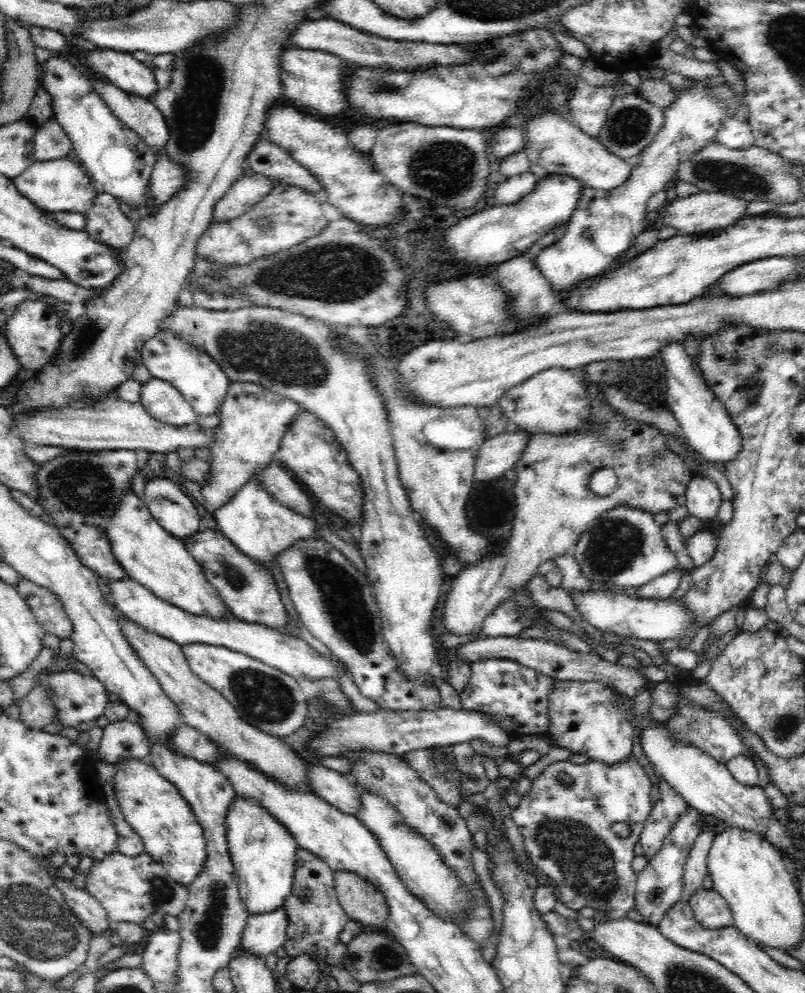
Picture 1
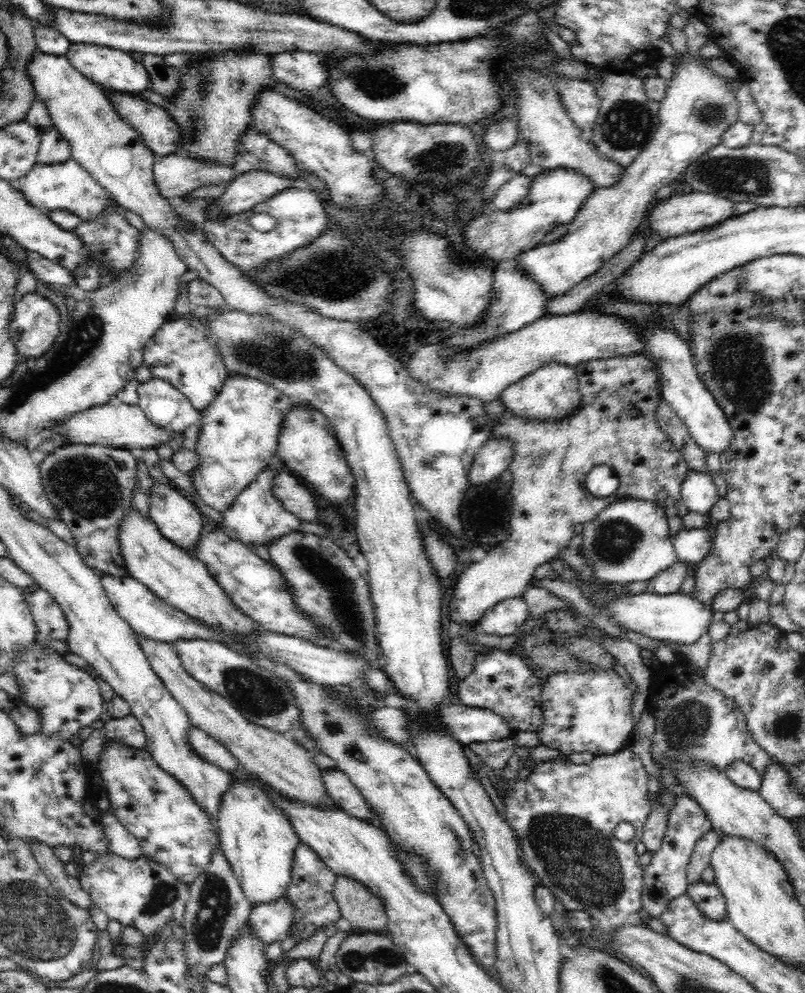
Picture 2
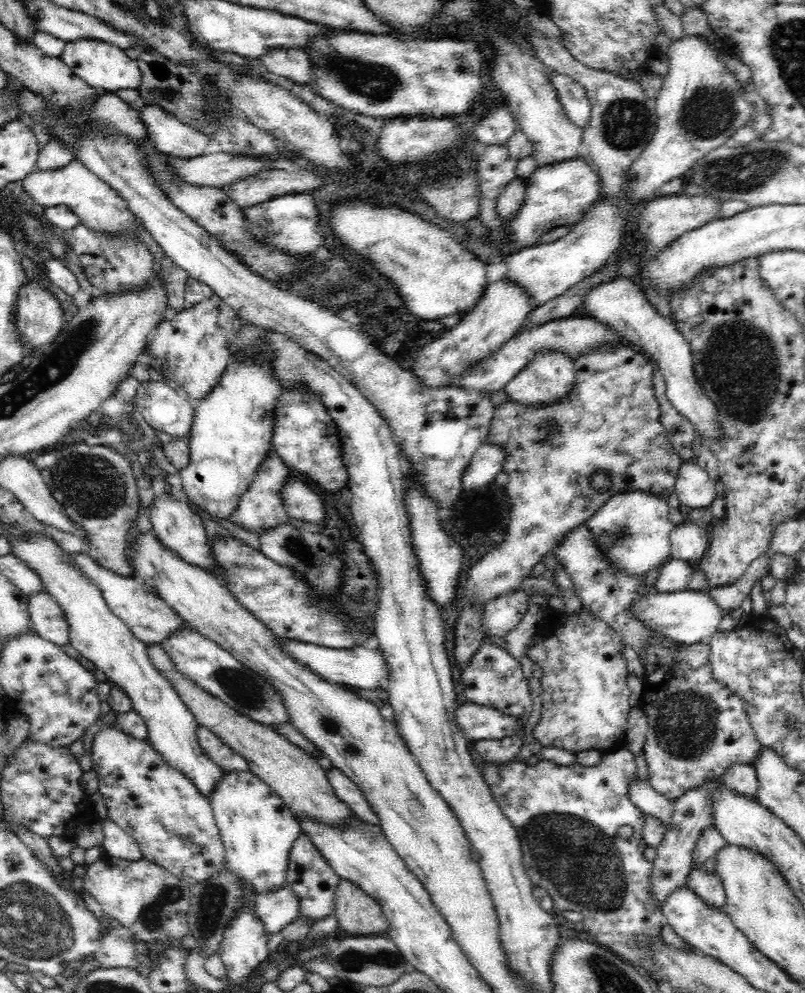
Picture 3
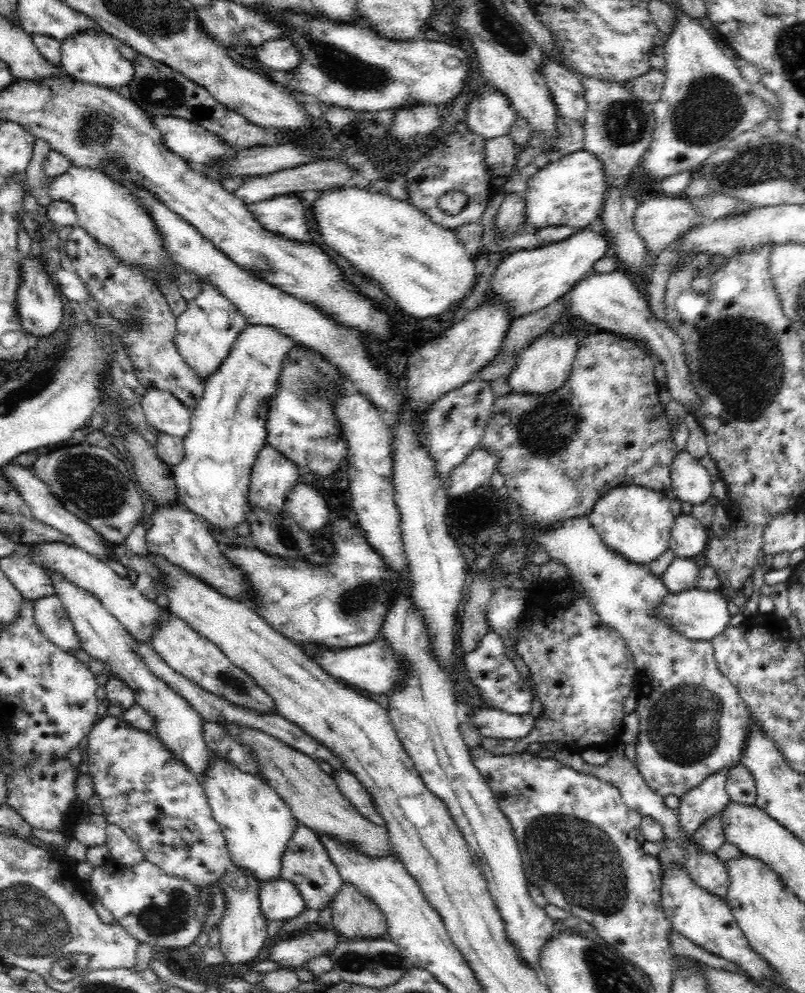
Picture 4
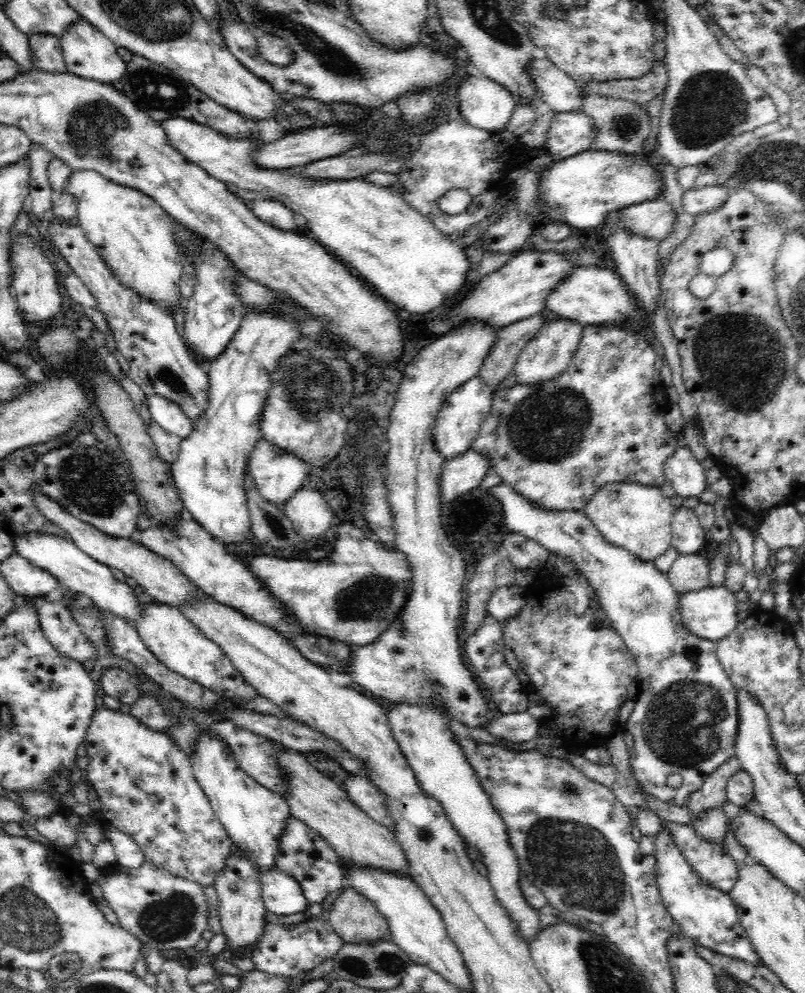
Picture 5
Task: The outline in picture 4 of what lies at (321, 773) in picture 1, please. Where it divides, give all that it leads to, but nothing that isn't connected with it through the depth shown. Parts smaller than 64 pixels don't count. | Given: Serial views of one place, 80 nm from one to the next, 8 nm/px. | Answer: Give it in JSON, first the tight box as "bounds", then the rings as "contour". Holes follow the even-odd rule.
{"bounds":[332,770,386,826],"contour":[[[342,770],[336,771],[332,777],[339,786],[340,792],[356,807],[356,810],[360,811],[360,814],[378,826],[385,826],[386,821],[378,812],[373,798],[354,774]]]}

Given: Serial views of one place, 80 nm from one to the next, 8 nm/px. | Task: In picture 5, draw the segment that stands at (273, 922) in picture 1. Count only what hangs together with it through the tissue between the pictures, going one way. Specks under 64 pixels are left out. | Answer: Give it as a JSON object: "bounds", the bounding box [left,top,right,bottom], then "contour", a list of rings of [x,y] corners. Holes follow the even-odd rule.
{"bounds":[259,866,309,916],"contour":[[[277,866],[259,870],[261,895],[268,912],[277,916],[290,916],[305,912],[309,906],[300,883],[291,875],[282,872]]]}

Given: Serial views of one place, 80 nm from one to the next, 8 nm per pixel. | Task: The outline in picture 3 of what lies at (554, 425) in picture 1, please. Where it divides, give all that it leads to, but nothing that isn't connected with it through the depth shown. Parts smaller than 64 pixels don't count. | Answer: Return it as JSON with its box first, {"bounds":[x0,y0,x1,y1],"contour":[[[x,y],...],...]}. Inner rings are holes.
{"bounds":[505,348,574,406],"contour":[[[548,348],[548,350],[540,350],[536,352],[531,362],[524,366],[516,376],[505,386],[505,392],[509,396],[509,400],[532,406],[532,404],[552,404],[556,400],[560,400],[564,394],[568,394],[574,386],[574,359],[569,354]]]}

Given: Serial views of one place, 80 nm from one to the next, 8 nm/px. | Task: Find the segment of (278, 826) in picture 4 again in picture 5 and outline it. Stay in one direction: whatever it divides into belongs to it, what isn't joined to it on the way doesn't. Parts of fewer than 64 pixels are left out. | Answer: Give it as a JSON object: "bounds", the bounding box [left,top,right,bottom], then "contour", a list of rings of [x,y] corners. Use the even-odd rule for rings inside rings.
{"bounds":[188,728,291,870],"contour":[[[211,728],[198,732],[188,758],[197,781],[232,841],[233,849],[248,855],[259,870],[275,866],[278,842],[286,826],[286,818],[291,814],[287,801],[240,769],[228,745]]]}

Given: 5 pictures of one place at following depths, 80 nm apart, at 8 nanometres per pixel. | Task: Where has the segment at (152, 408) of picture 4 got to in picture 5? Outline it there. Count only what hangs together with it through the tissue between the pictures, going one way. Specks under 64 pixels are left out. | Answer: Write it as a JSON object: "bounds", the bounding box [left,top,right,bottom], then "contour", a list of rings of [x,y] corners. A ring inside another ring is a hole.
{"bounds":[147,395,195,439],"contour":[[[147,395],[148,410],[152,418],[172,436],[185,439],[195,425],[176,403],[160,395]]]}

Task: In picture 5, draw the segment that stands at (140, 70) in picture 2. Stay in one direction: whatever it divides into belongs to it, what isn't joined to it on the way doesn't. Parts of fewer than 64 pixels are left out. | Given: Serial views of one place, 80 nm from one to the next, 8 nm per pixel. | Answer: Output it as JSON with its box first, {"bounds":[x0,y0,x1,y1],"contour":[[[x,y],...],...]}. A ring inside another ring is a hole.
{"bounds":[60,16,125,85],"contour":[[[82,16],[64,30],[64,34],[60,36],[60,46],[68,73],[112,85],[117,85],[118,76],[124,74],[125,61],[116,52],[116,45]]]}

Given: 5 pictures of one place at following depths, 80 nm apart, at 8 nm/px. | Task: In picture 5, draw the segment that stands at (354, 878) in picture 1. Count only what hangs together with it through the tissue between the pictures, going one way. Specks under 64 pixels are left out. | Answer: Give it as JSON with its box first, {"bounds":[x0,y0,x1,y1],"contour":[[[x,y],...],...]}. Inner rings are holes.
{"bounds":[325,887,390,945],"contour":[[[352,887],[340,894],[325,917],[336,934],[348,944],[371,945],[390,937],[385,916]]]}

